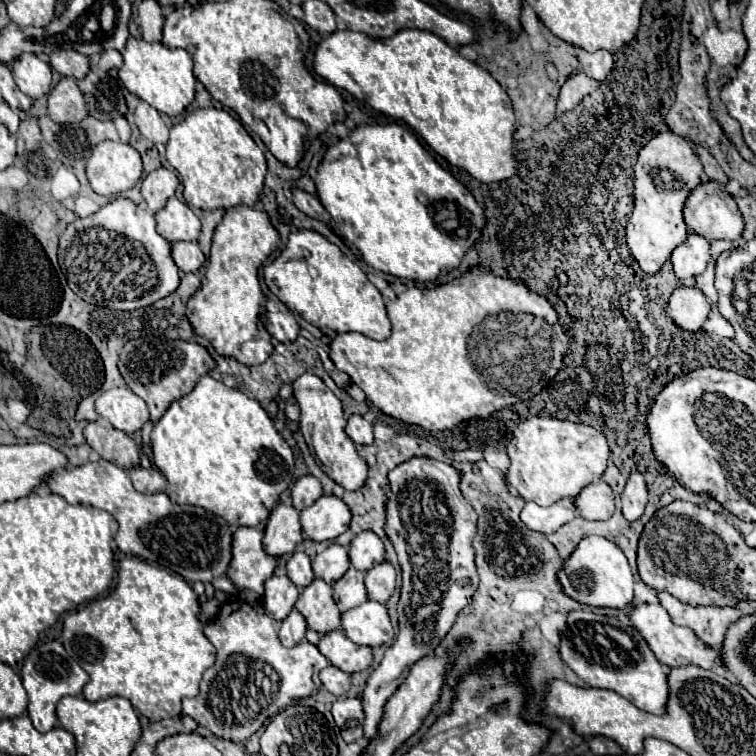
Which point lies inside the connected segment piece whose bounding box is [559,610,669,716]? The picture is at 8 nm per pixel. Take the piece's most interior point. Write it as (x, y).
(587, 650)

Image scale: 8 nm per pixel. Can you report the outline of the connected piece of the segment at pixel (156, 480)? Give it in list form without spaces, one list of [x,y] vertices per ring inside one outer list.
[[[137,466],[137,468],[131,468],[131,470],[129,470],[129,476],[131,476],[131,480],[133,480],[135,490],[139,490],[139,492],[143,492],[143,494],[165,492],[165,488],[167,488],[167,480],[165,480],[165,476],[163,476],[157,468],[145,470],[145,468]]]

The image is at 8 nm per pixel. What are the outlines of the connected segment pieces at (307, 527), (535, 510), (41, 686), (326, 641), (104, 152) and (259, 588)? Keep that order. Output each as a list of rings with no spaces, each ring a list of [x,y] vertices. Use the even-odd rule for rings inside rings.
[[[323,494],[309,508],[301,510],[301,528],[307,540],[327,542],[335,540],[347,530],[351,522],[351,512],[343,500],[337,496]]]
[[[563,498],[551,506],[539,506],[535,502],[527,502],[521,510],[521,522],[539,534],[553,534],[563,524],[571,522],[577,516],[575,504],[569,498]]]
[[[57,640],[33,648],[33,652],[25,658],[25,664],[21,668],[21,678],[23,678],[23,686],[27,690],[27,696],[29,696],[27,714],[39,732],[53,730],[57,724],[57,716],[55,716],[57,702],[63,696],[81,694],[83,686],[89,682],[89,674],[65,652],[63,644]]]
[[[333,630],[327,632],[319,644],[317,644],[319,652],[339,670],[343,672],[359,672],[371,666],[373,656],[371,656],[371,648],[369,646],[359,646],[355,642],[351,642],[341,630]]]
[[[99,142],[85,166],[91,188],[101,196],[121,194],[137,184],[143,166],[139,152],[125,142]]]
[[[237,528],[233,532],[231,562],[227,578],[239,588],[247,588],[255,594],[263,594],[263,582],[271,578],[275,570],[275,558],[263,550],[263,532],[257,528]]]

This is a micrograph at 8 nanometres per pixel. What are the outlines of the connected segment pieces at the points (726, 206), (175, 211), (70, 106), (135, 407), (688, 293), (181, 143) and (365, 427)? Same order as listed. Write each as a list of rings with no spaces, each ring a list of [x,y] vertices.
[[[703,182],[699,184],[687,198],[685,208],[685,224],[691,232],[701,234],[709,240],[739,240],[743,234],[743,216],[735,204],[735,200],[727,194],[725,186],[717,184],[717,182]]]
[[[175,196],[167,200],[167,204],[155,212],[157,220],[157,232],[167,240],[167,242],[177,242],[177,240],[189,240],[195,242],[201,232],[201,222],[193,214],[193,210],[177,200]]]
[[[61,78],[49,92],[49,116],[57,124],[75,124],[87,116],[83,94],[73,78]]]
[[[113,388],[101,394],[95,402],[99,416],[109,420],[115,428],[133,434],[149,420],[147,404],[129,388]]]
[[[677,288],[667,302],[667,316],[687,332],[699,332],[709,316],[709,302],[697,288]]]
[[[217,108],[195,110],[171,128],[167,162],[181,174],[185,202],[199,210],[229,210],[235,206],[253,208],[267,174],[265,156],[243,124],[229,112]]]
[[[353,414],[353,416],[347,420],[345,434],[347,434],[355,444],[371,444],[371,442],[373,442],[373,426],[371,426],[361,414]]]

